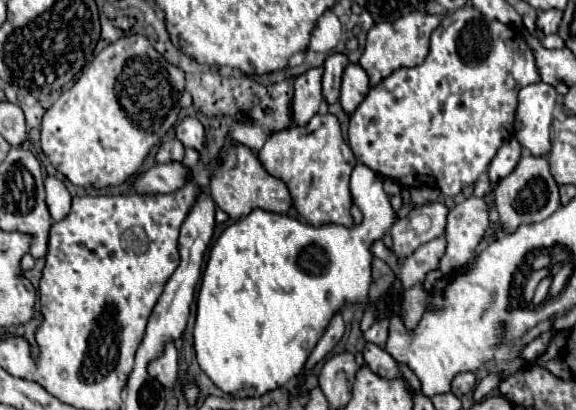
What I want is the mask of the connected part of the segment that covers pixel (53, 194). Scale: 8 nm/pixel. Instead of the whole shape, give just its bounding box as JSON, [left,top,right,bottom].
[46,177,70,221]

